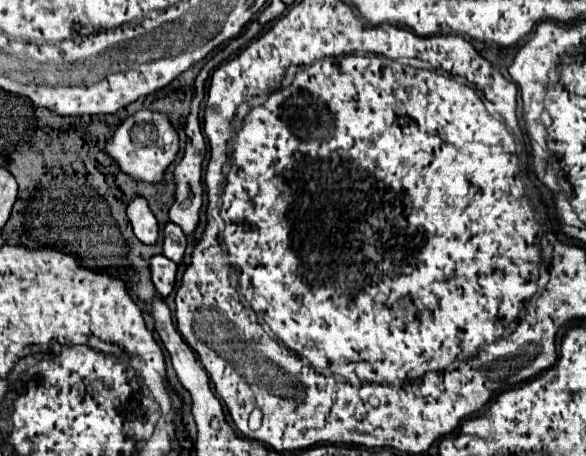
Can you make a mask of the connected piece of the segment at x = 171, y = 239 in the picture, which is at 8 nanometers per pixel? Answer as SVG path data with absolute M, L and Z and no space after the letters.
M171 223L165 225L163 235L165 235L165 239L163 239L163 255L179 265L183 261L185 249L187 249L187 237L181 233L179 227L175 227Z

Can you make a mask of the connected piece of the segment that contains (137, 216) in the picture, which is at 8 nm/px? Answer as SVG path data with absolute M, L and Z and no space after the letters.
M135 197L127 213L131 217L131 225L133 225L137 239L145 245L155 245L159 239L159 225L157 225L155 215L147 207L147 201L143 201L143 197Z

